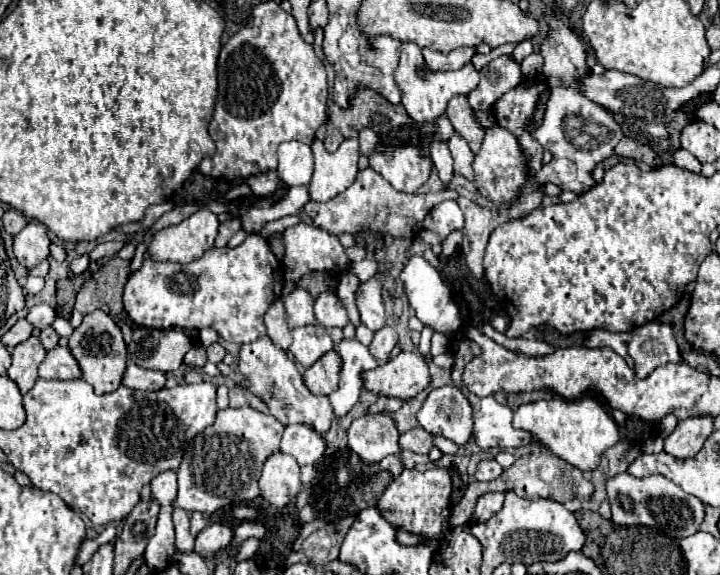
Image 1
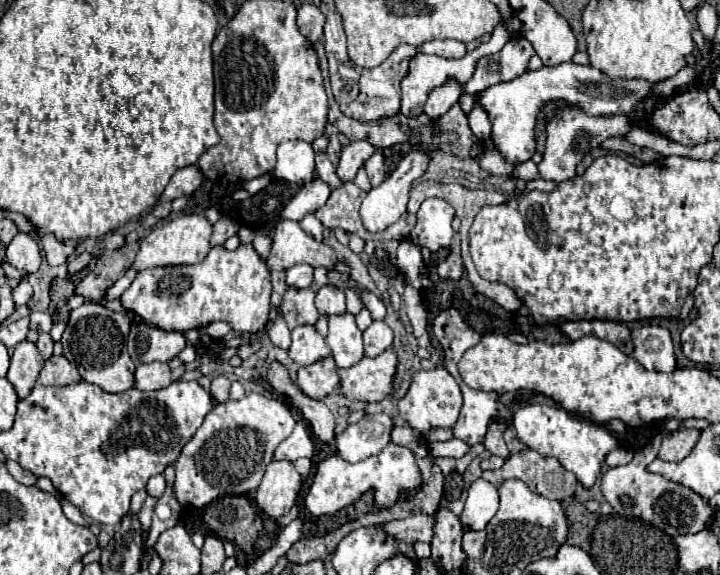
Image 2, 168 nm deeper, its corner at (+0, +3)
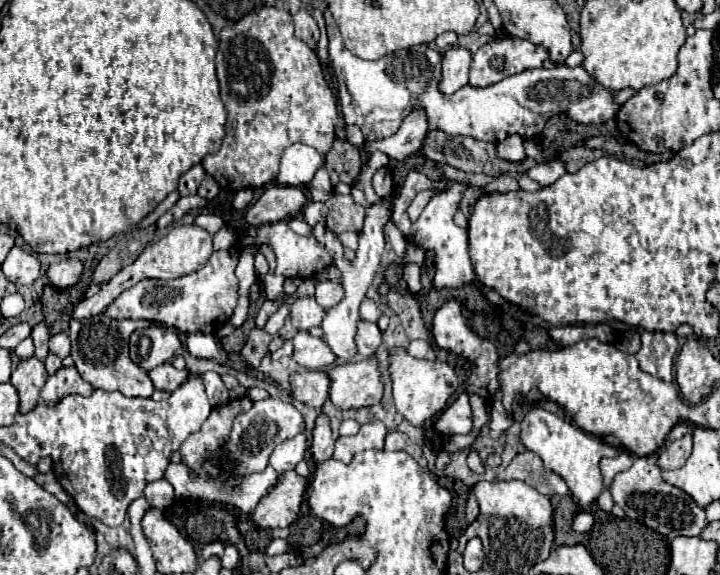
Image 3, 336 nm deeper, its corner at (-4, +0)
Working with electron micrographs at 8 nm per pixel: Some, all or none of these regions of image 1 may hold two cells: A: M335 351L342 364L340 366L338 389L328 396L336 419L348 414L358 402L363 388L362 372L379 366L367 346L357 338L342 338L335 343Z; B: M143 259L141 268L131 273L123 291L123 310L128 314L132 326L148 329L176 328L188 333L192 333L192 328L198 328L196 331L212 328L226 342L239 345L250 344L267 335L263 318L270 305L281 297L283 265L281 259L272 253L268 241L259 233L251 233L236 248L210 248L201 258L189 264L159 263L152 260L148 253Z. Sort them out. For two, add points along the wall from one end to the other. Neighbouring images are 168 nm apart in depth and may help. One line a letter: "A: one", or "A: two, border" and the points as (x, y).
A: one
B: one

